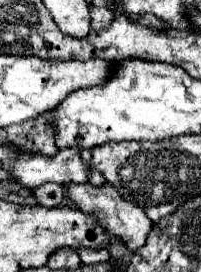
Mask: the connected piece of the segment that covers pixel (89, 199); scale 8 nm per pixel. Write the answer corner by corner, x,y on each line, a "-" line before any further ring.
71,183
71,185
67,185
67,189
69,189
69,199
75,201
81,211
89,211
91,215
95,215
97,223
101,223
101,227
105,227
107,233
117,237
131,253
145,245
145,239
147,239
147,235
151,231
149,217
143,213
141,207
135,207
133,203
125,201
109,183
99,187
99,189
93,187
91,183
83,183
83,185

